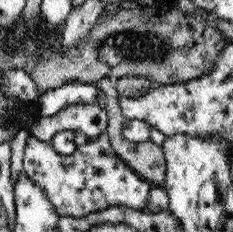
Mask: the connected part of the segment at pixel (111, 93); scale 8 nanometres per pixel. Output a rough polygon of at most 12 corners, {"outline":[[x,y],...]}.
{"outline":[[116,81],[94,85],[108,98],[106,133],[113,150],[152,185],[163,186],[163,149],[151,140],[131,142],[122,133]]}

